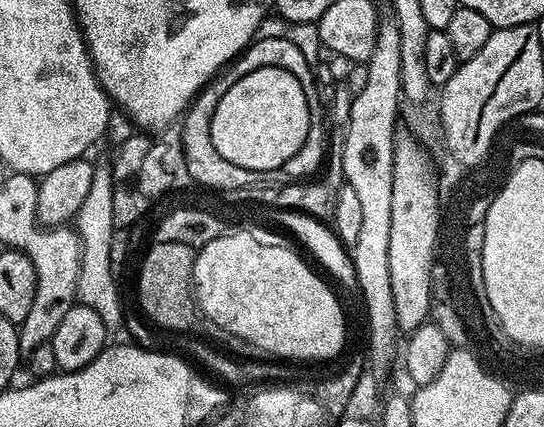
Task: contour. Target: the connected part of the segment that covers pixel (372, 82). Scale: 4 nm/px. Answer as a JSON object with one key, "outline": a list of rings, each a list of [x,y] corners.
{"outline":[[[392,19],[382,20],[377,26],[377,38],[375,39],[375,51],[371,51],[369,60],[367,62],[369,70],[367,71],[367,84],[363,86],[363,91],[352,94],[351,100],[353,102],[349,105],[349,122],[345,125],[345,142],[341,145],[341,173],[344,184],[347,184],[355,190],[357,198],[360,200],[361,216],[363,218],[363,224],[359,231],[359,239],[355,241],[351,247],[351,256],[353,258],[353,266],[355,267],[355,275],[357,276],[357,289],[361,297],[365,300],[365,313],[369,316],[369,355],[368,360],[373,360],[377,365],[385,365],[393,357],[393,352],[398,352],[398,345],[395,345],[395,337],[399,335],[397,327],[397,319],[395,317],[394,300],[391,299],[391,263],[387,263],[387,247],[391,244],[391,191],[392,191],[392,163],[393,163],[393,151],[394,151],[394,137],[399,131],[397,126],[397,112],[400,111],[401,105],[403,109],[403,98],[401,95],[401,72],[403,71],[403,50],[399,47],[399,27],[397,22]]]}

